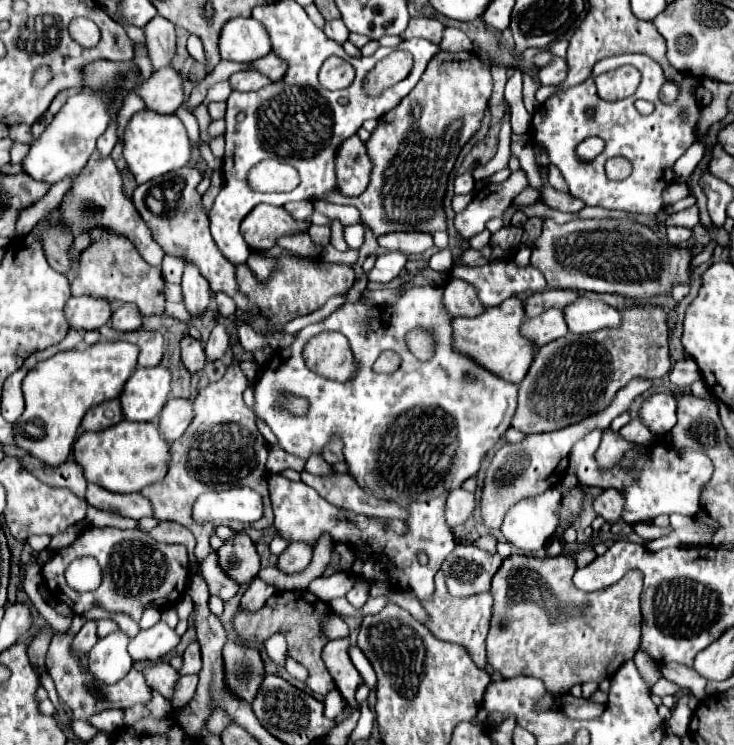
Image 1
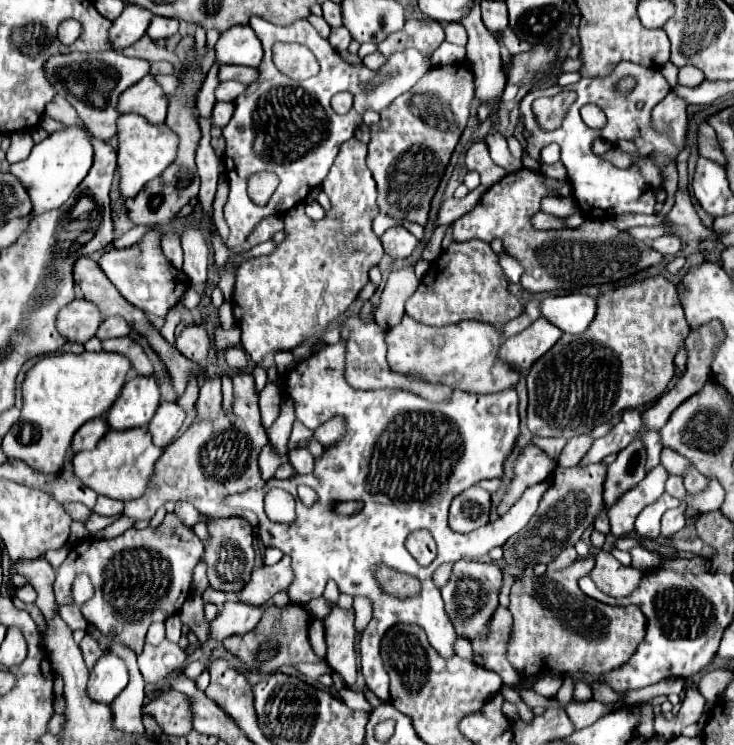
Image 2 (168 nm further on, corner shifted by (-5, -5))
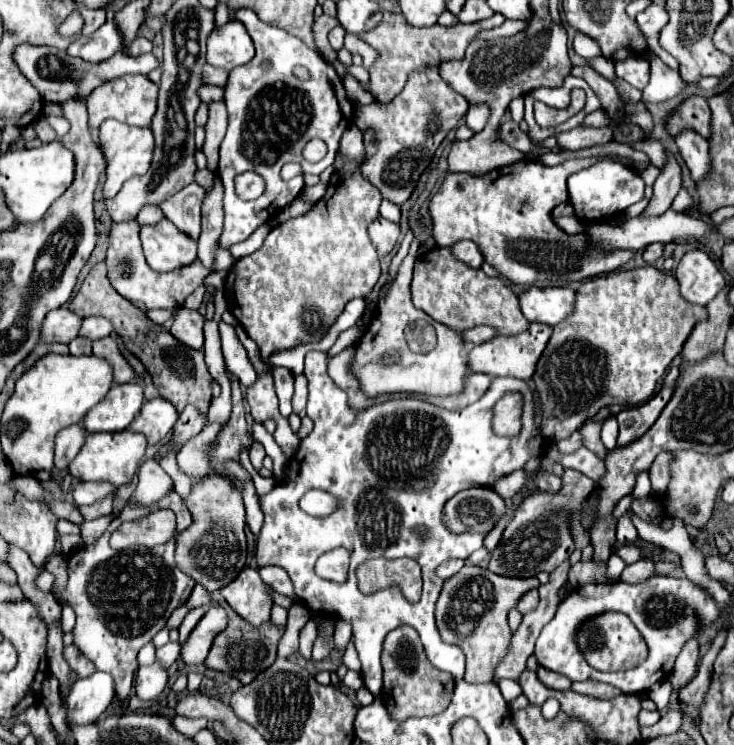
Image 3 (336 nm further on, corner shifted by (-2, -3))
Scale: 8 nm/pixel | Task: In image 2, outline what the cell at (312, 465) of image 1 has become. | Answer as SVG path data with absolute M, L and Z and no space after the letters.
M299 420L293 422L293 432L289 438L289 450L297 448L297 446L305 446L305 438L309 438L313 432L309 428L305 428L303 424L299 424Z

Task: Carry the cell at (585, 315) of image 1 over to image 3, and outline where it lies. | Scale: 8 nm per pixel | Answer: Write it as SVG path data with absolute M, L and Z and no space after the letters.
M528 288L520 296L522 314L528 322L556 326L574 314L576 292L572 288Z

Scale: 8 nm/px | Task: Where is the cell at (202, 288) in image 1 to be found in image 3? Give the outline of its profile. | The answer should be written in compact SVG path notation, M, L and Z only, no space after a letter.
M188 184L184 190L176 192L170 200L160 204L166 218L172 220L174 226L180 232L188 234L194 242L198 242L198 238L200 238L200 220L202 220L204 194L206 192L200 184Z

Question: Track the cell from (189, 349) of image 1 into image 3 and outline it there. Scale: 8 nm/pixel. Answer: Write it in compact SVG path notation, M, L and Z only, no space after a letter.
M178 308L170 332L184 346L188 346L192 350L202 350L202 344L204 344L202 326L204 326L204 316L198 310Z

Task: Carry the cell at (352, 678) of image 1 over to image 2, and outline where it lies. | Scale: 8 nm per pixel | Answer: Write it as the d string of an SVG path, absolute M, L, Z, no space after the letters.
M333 608L331 614L323 618L325 626L325 644L327 664L343 676L347 686L355 684L359 671L358 657L355 656L355 628L353 628L355 612L347 612L341 608Z

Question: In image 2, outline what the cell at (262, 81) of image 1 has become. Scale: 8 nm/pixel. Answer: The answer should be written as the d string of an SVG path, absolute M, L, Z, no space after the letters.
M221 82L219 88L215 90L215 98L221 102L233 102L247 86L239 82Z

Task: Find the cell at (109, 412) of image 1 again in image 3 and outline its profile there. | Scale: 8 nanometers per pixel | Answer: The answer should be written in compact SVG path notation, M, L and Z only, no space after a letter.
M72 424L56 434L56 448L54 448L54 464L56 468L64 470L76 458L80 448L86 442L86 428L82 424Z

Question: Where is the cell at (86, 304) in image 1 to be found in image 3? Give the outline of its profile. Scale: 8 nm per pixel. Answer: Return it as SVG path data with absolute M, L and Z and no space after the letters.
M56 308L46 314L42 326L42 342L72 342L80 336L82 318L68 308Z

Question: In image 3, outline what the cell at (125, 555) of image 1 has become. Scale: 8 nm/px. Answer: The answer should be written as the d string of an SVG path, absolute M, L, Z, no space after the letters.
M172 492L150 508L138 508L126 504L126 508L112 520L108 530L98 538L96 544L84 546L68 556L68 582L64 590L52 590L62 606L70 606L76 612L74 644L94 662L98 670L112 672L116 680L116 696L128 698L138 670L138 650L150 642L160 628L166 626L174 608L182 606L192 588L194 580L180 572L174 564L174 540L152 548L132 546L126 550L114 550L108 544L110 534L126 520L136 520L140 512L152 512L158 508L170 508L178 520L178 532L192 524L190 512L182 498Z

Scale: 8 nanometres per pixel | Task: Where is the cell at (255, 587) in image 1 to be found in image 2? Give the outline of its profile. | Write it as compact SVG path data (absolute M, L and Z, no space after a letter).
M233 598L227 600L227 604L223 604L221 612L217 614L217 618L209 622L207 640L221 642L233 634L245 634L245 632L253 630L257 626L257 622L261 620L265 608L267 606L251 608L243 602L235 602Z

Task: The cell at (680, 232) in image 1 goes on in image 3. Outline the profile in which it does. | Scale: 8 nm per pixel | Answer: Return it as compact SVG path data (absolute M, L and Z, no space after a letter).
M660 242L650 244L650 246L644 248L644 260L648 264L654 264L658 258L662 258L662 254L664 254L664 244L660 244Z

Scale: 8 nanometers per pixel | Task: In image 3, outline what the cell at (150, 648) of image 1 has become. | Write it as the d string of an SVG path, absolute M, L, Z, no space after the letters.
M156 660L152 666L140 666L134 688L140 700L152 700L156 698L168 682L168 670Z

